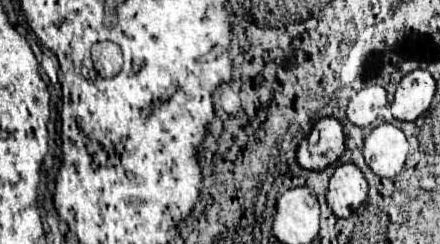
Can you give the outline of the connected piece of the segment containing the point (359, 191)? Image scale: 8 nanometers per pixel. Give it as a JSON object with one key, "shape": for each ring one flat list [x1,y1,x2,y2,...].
{"shape":[[355,164,337,166,335,174,329,180,327,204,339,218,349,218,353,210,357,210,369,192,369,184,363,172]]}

